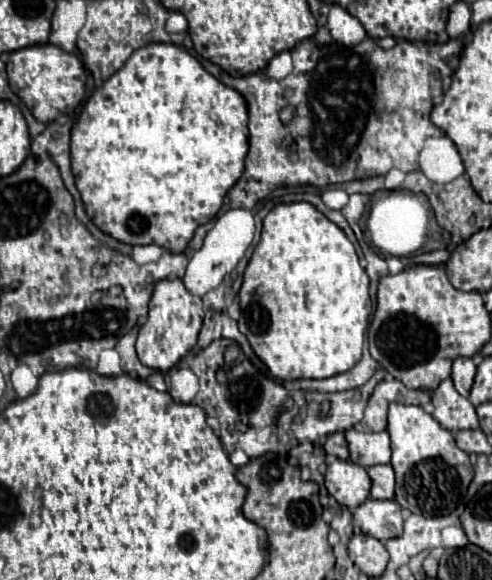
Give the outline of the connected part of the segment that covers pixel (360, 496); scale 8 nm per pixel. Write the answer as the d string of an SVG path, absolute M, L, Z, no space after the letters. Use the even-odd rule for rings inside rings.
M330 461L324 477L328 493L350 511L356 511L356 507L370 495L370 477L366 469L352 461Z

